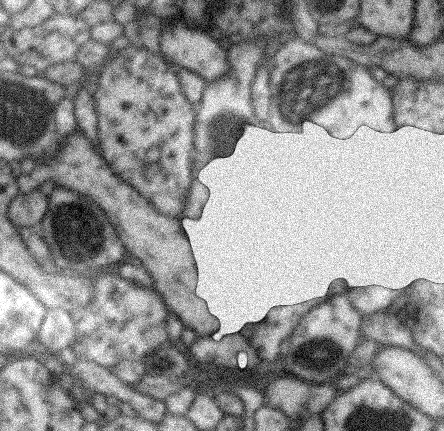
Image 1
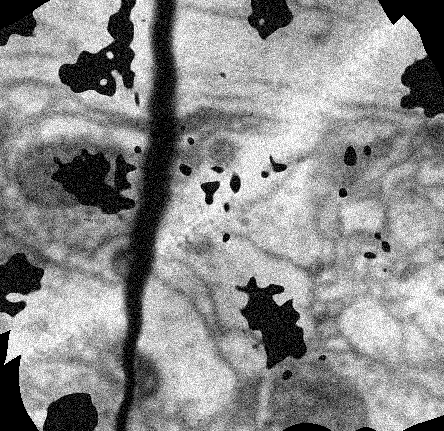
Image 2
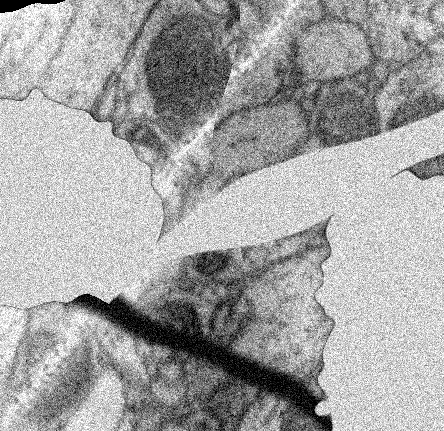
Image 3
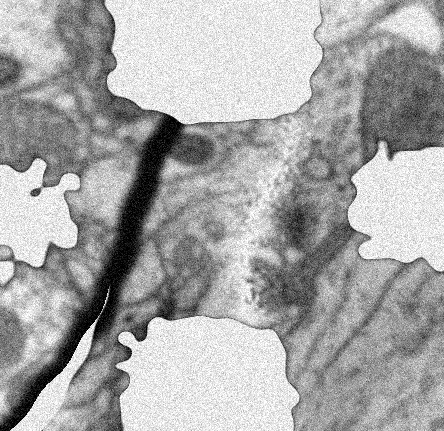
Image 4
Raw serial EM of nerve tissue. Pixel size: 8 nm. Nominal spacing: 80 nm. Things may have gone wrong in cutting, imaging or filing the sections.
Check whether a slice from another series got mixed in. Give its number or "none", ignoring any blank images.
1

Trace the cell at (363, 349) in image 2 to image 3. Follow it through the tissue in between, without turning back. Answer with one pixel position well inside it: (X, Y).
(335, 49)

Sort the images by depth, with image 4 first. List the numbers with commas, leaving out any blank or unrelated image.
4, 2, 3

